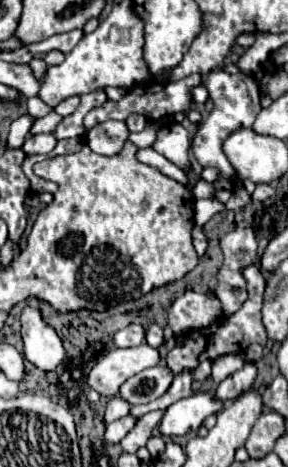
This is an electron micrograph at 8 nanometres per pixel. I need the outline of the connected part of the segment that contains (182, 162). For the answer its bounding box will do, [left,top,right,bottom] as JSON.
[153,124,197,184]

